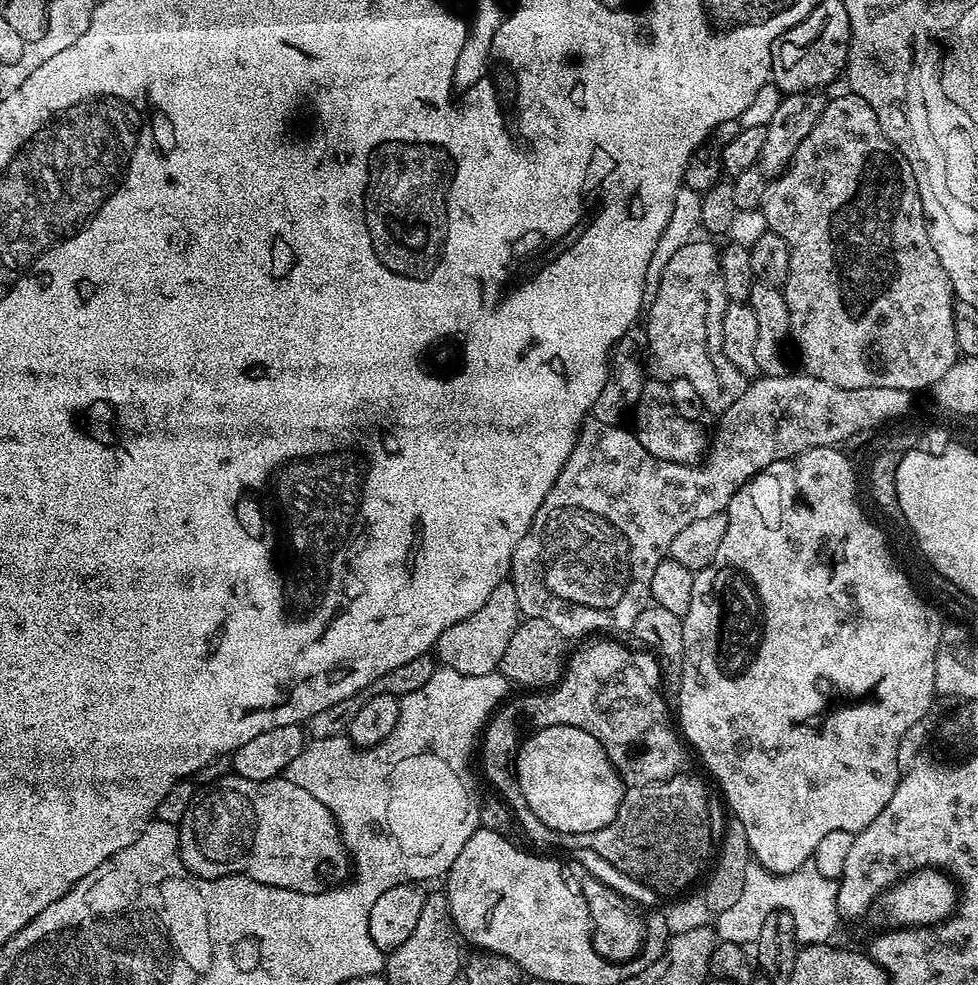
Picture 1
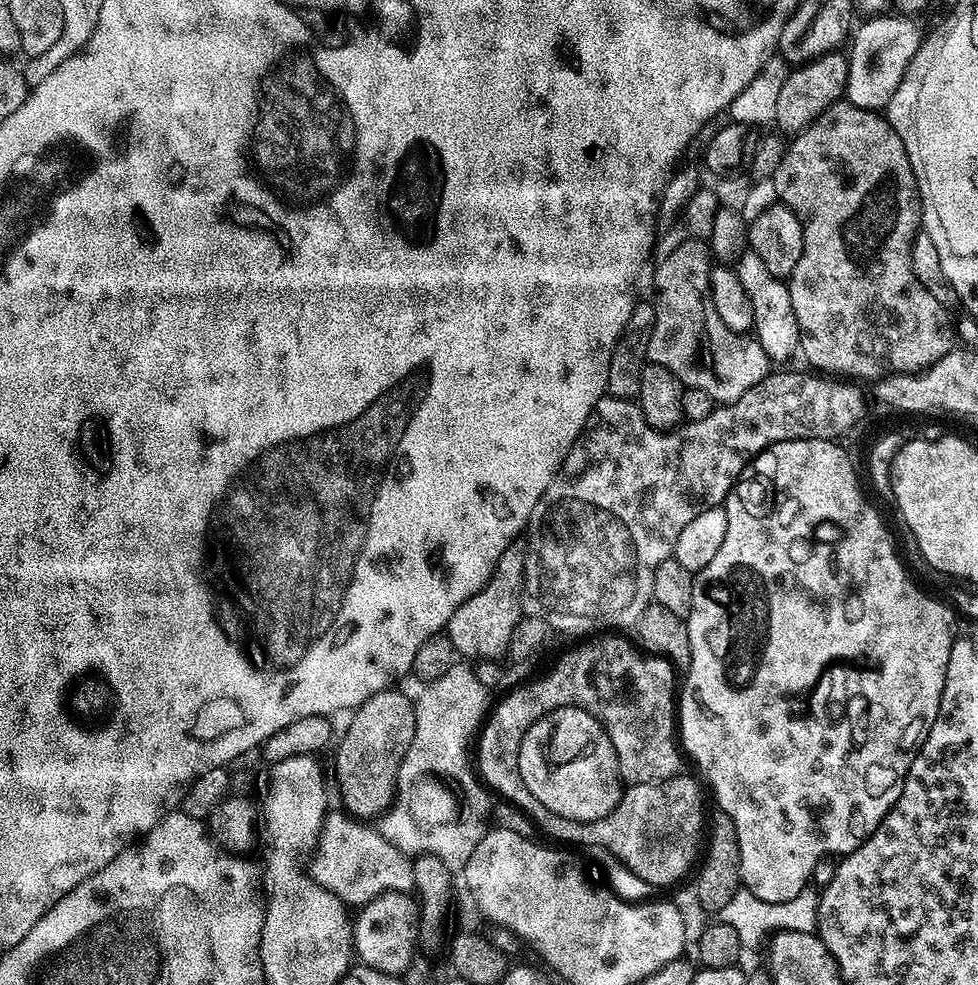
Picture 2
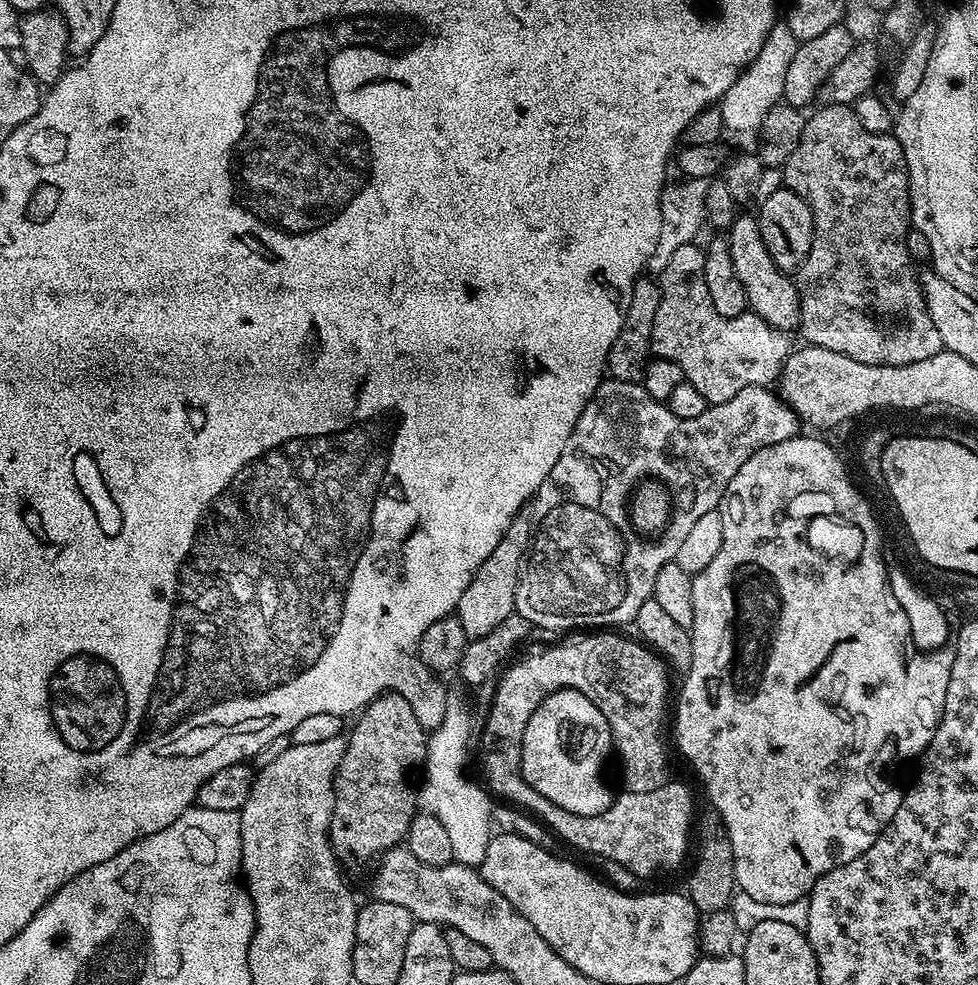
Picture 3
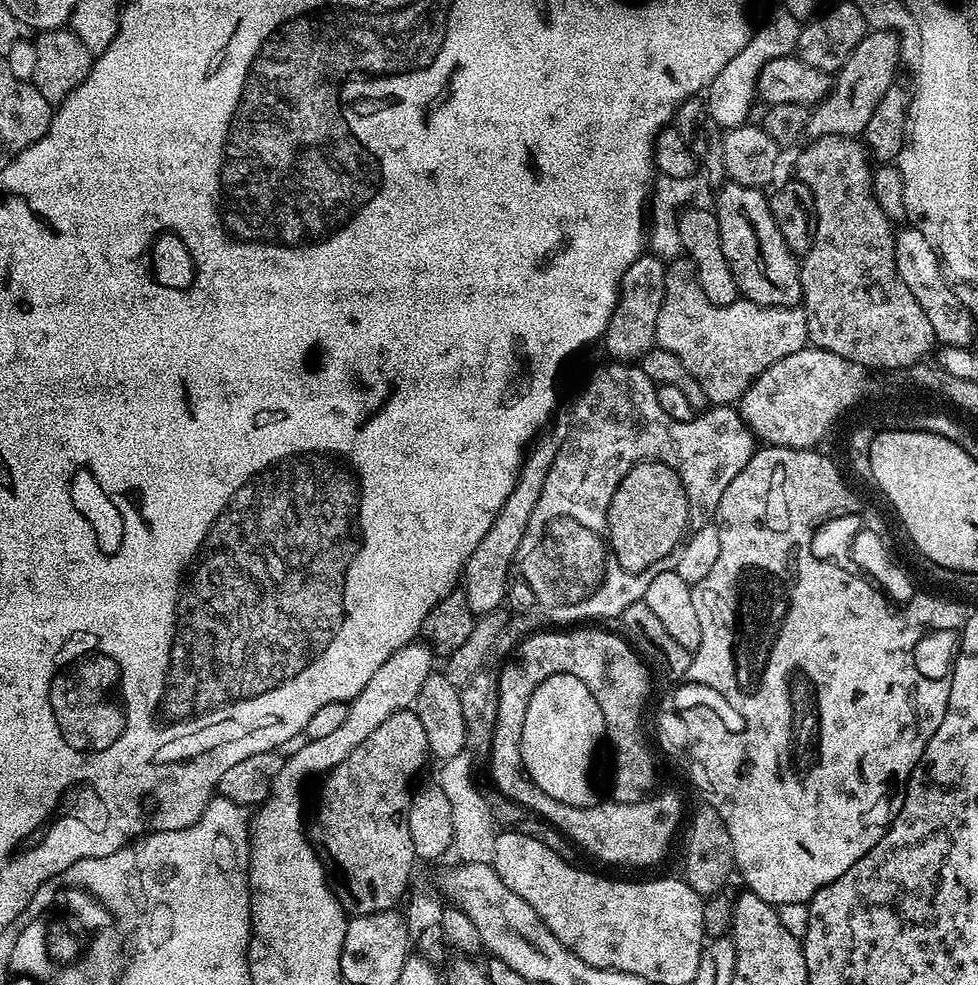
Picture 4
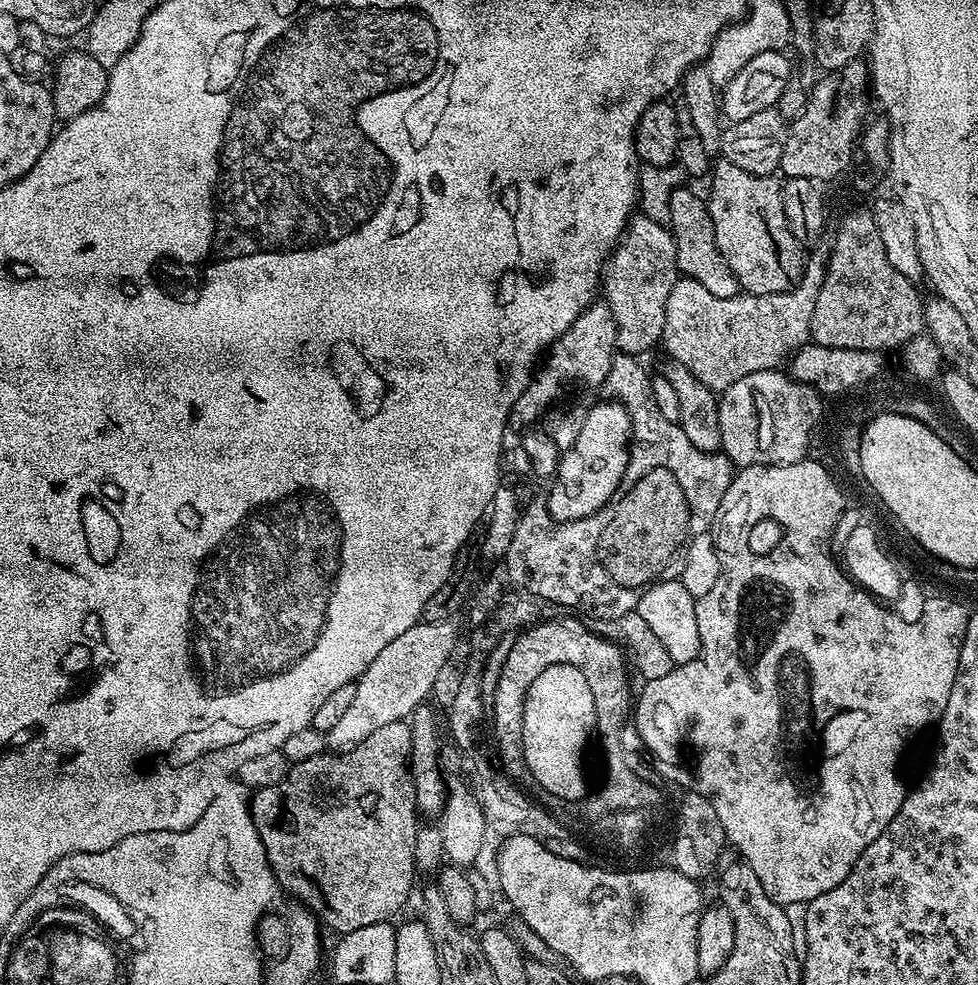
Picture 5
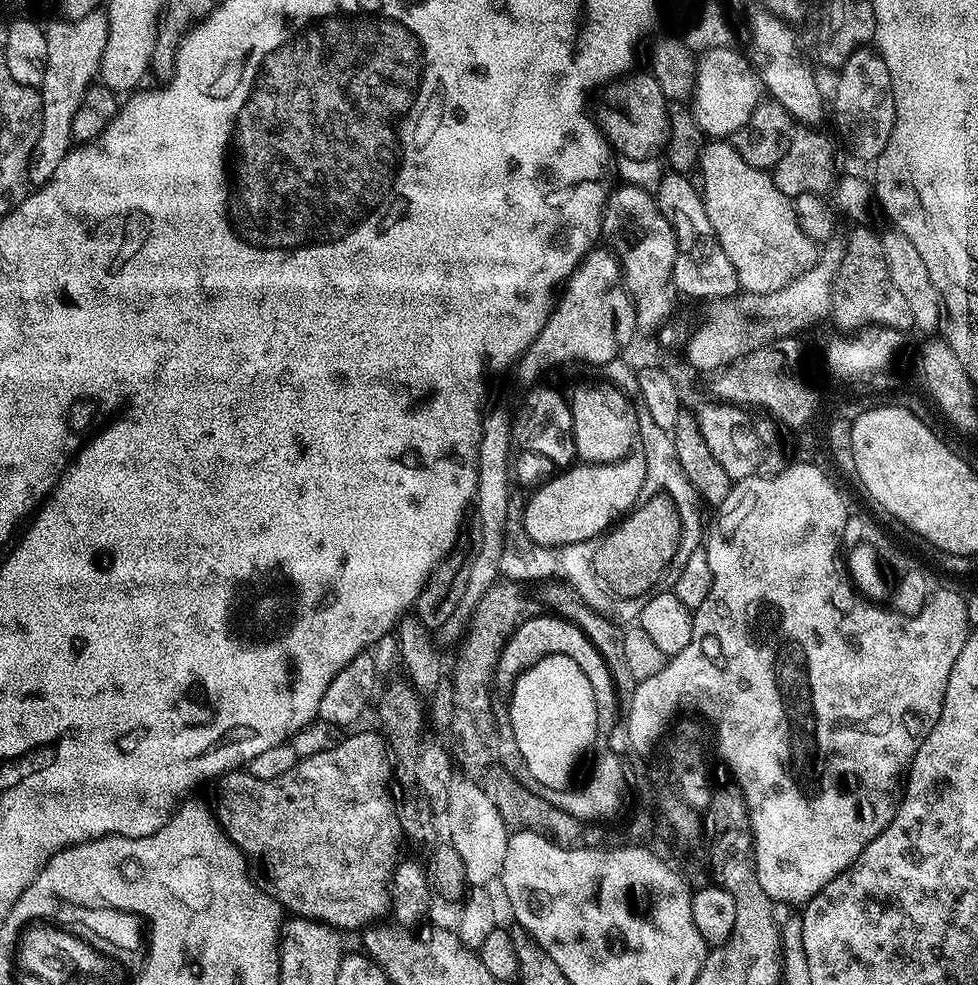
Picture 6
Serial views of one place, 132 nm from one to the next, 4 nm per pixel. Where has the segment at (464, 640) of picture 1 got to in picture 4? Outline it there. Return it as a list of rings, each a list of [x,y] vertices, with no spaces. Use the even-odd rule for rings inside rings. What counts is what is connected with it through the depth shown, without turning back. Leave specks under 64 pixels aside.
[[[547,432],[537,435],[532,441],[524,457],[524,463],[520,466],[520,475],[516,477],[514,490],[510,490],[490,530],[486,530],[486,538],[478,542],[474,554],[464,563],[462,591],[466,602],[470,602],[470,610],[474,614],[497,611],[503,605],[500,603],[509,595],[512,559],[518,554],[518,546],[522,546],[526,526],[530,526],[530,514],[534,514],[534,506],[538,506],[538,498],[542,498],[542,486],[546,486],[546,474],[550,474],[550,466],[564,441],[561,433]]]

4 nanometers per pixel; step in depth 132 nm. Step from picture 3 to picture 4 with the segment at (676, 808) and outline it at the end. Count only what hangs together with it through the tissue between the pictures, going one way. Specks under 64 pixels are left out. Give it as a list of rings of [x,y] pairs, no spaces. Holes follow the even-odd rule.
[[[659,792],[649,794],[638,802],[593,802],[584,808],[558,802],[558,798],[550,798],[548,808],[539,808],[535,815],[556,828],[577,849],[585,848],[594,859],[601,860],[604,864],[648,868],[667,854],[668,847],[676,836],[676,827],[680,824],[679,798],[672,792]]]

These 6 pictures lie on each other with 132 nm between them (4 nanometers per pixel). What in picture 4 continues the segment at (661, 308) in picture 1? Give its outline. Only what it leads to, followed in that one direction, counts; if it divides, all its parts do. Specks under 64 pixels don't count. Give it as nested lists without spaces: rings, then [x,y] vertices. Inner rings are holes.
[[[677,258],[671,261],[665,267],[664,273],[666,274],[666,290],[662,298],[662,310],[658,310],[658,326],[656,327],[656,344],[659,347],[670,350],[670,354],[676,355],[682,366],[686,366],[686,370],[690,370],[690,374],[695,380],[700,383],[700,390],[703,399],[711,402],[716,406],[732,406],[741,400],[746,394],[749,386],[756,383],[756,380],[764,375],[766,369],[774,366],[774,362],[778,362],[782,358],[786,358],[789,354],[798,354],[798,350],[802,350],[808,344],[808,327],[806,326],[806,314],[803,307],[797,306],[795,308],[771,308],[770,306],[762,306],[755,304],[752,300],[745,300],[738,298],[730,306],[714,306],[714,302],[710,302],[710,298],[706,298],[706,294],[702,294],[702,286],[698,282],[698,274],[696,267],[692,265],[691,260],[687,258]]]

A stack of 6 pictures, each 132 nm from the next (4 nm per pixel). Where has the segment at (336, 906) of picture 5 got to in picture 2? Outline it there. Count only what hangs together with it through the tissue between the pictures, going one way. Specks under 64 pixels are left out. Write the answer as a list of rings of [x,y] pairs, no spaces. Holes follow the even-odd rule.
[[[399,687],[383,688],[378,694],[366,698],[366,702],[354,709],[344,728],[344,733],[339,733],[336,748],[336,784],[340,787],[340,800],[343,811],[349,816],[357,818],[372,818],[383,813],[392,803],[395,795],[396,774],[410,748],[414,738],[416,725],[416,705],[413,697],[399,692]]]

